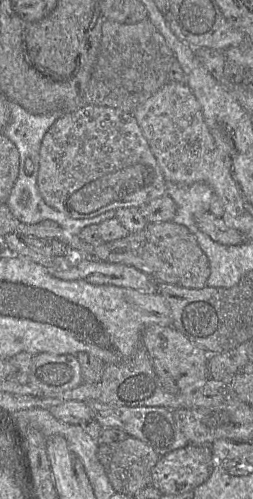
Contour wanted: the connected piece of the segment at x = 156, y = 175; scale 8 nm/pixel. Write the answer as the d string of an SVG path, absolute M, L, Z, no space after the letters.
M85 105L63 114L46 132L39 152L38 190L45 203L73 219L94 218L110 210L139 208L167 194L168 182L135 117L120 109Z

